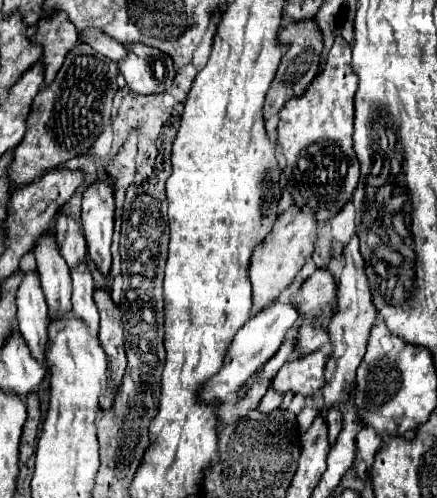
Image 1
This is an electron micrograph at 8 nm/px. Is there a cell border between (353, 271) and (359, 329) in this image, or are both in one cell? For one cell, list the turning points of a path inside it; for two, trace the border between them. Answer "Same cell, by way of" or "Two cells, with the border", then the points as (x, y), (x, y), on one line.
Same cell, by way of (353, 296), (353, 325)

